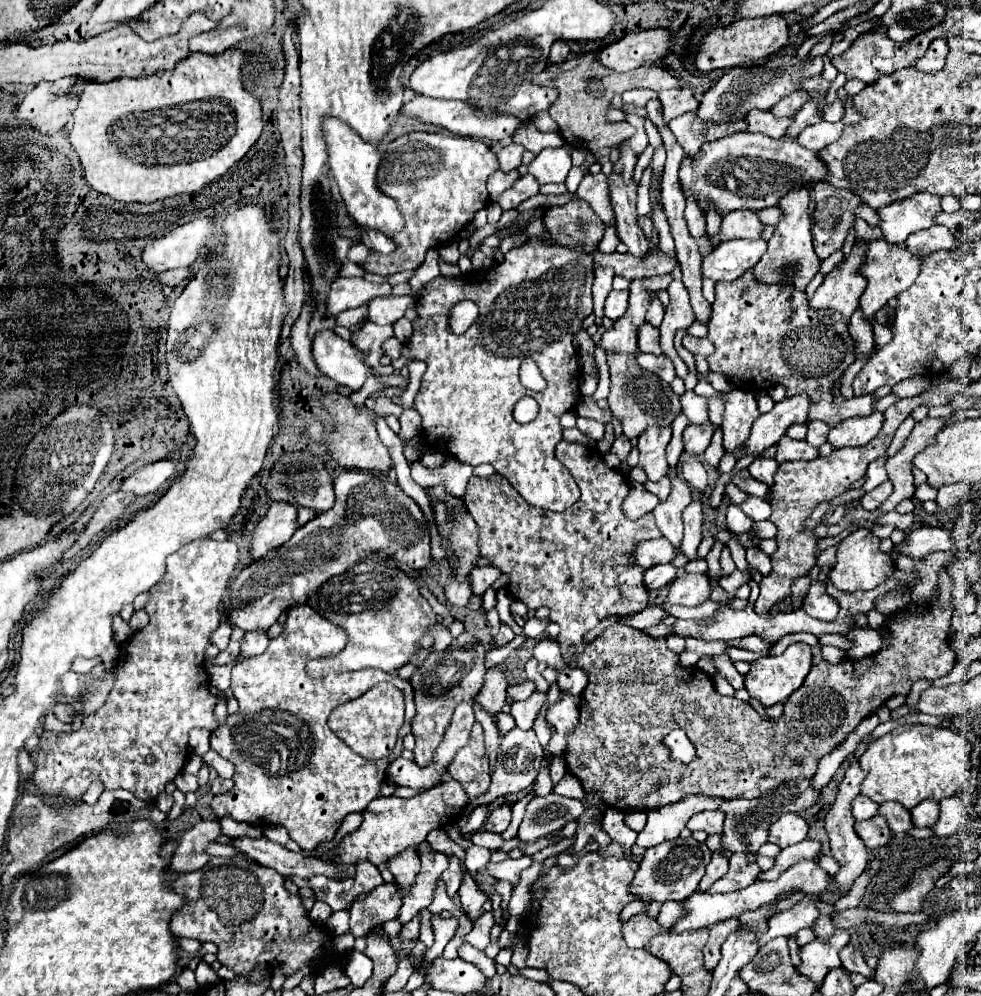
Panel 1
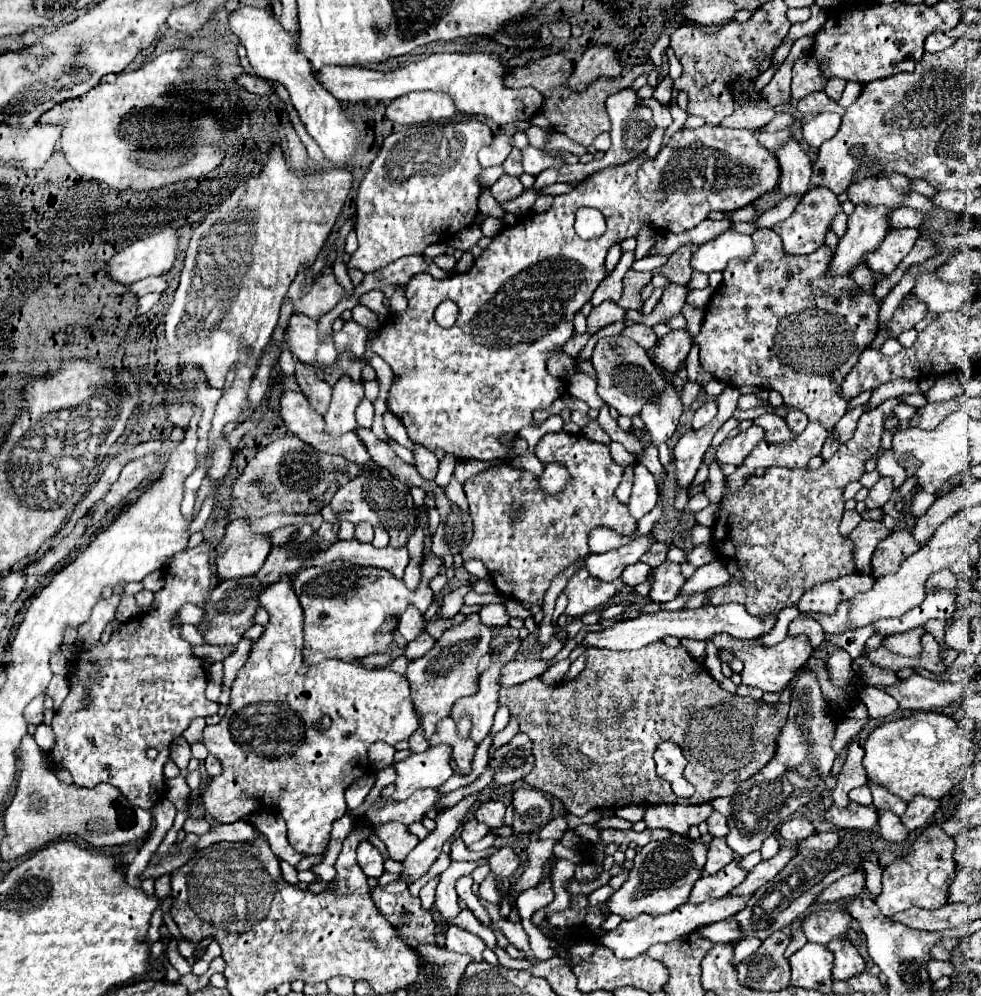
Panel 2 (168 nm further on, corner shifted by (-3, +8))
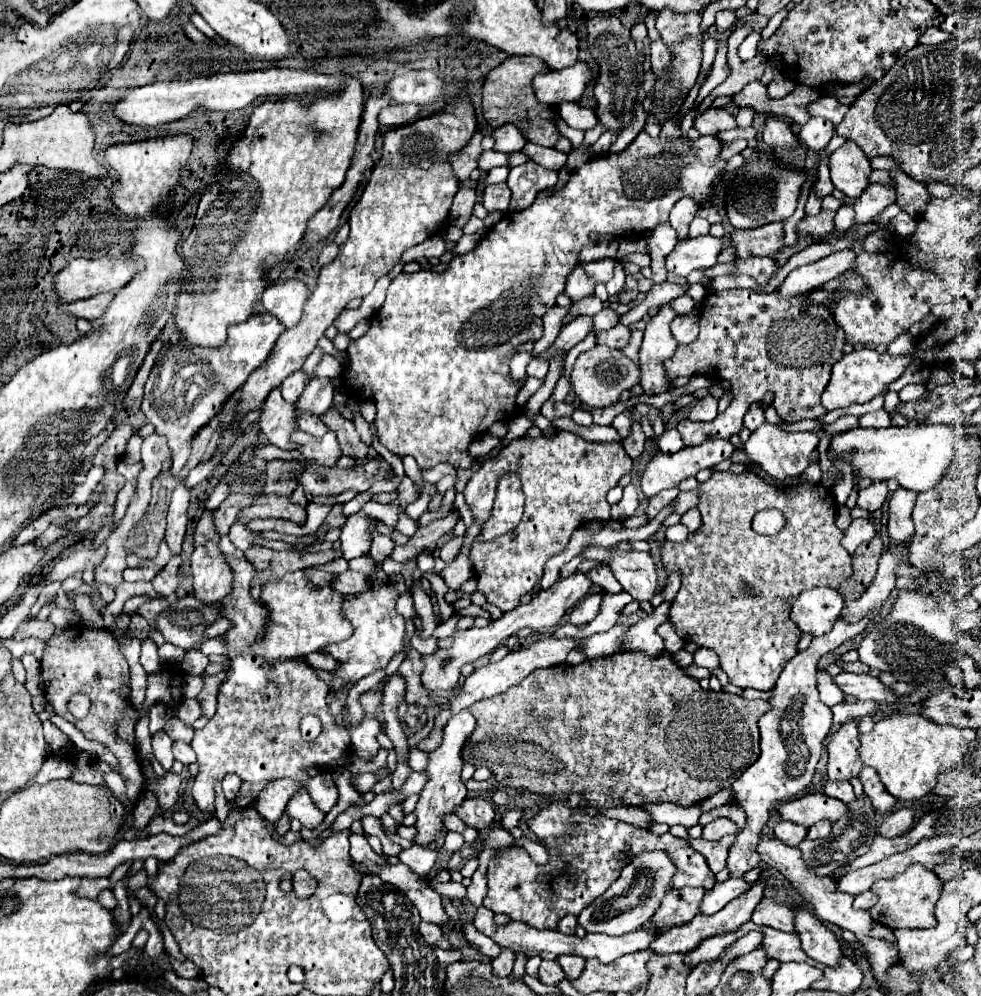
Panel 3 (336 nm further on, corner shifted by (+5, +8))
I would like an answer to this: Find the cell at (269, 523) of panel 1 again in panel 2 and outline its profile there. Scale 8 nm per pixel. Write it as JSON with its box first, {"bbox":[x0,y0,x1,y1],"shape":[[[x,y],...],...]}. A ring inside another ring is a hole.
{"bbox":[216,518,272,580],"shape":[[[242,518],[228,524],[216,558],[220,580],[252,576],[262,568],[272,542],[268,534],[254,534],[250,526],[250,520]]]}

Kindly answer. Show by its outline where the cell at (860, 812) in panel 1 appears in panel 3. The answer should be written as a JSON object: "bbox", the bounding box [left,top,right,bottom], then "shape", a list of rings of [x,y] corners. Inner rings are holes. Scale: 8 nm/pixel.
{"bbox":[824,780,856,804],"shape":[[[846,780],[826,782],[824,794],[830,796],[830,798],[838,798],[838,800],[842,800],[844,804],[848,804],[848,802],[852,802],[852,800],[856,798],[856,796],[854,796],[854,790],[852,790],[852,786],[850,786],[850,782],[846,782]]]}

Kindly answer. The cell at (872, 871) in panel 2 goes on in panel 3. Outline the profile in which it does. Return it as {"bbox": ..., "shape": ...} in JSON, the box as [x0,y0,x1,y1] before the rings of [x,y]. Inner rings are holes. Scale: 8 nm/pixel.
{"bbox":[854,890,876,910],"shape":[[[870,890],[862,892],[862,894],[858,894],[854,898],[854,908],[856,910],[870,910],[874,904],[876,904],[876,898],[874,898],[874,894]]]}

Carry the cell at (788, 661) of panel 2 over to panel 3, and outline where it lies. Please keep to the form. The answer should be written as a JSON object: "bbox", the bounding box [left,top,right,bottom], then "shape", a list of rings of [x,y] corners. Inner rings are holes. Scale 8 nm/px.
{"bbox":[660,472,852,690],"shape":[[[714,472],[710,476],[708,482],[700,484],[698,486],[700,490],[700,514],[702,514],[702,526],[692,532],[688,536],[686,542],[682,544],[676,544],[676,542],[662,542],[662,548],[660,548],[660,560],[662,560],[662,566],[664,570],[670,574],[678,572],[682,576],[682,586],[680,586],[680,592],[678,596],[674,598],[672,606],[670,606],[670,620],[676,628],[676,634],[686,642],[694,642],[698,644],[700,648],[710,648],[718,654],[720,658],[720,668],[728,674],[730,682],[740,686],[740,688],[754,688],[754,690],[772,690],[780,672],[784,670],[784,664],[796,656],[796,644],[800,640],[800,630],[796,628],[796,624],[792,624],[790,620],[790,608],[792,608],[792,602],[800,596],[802,590],[806,588],[816,588],[816,586],[828,586],[828,588],[838,588],[848,572],[852,572],[852,556],[840,546],[840,540],[842,540],[842,530],[836,528],[834,524],[834,518],[836,518],[836,500],[832,496],[832,492],[824,486],[824,484],[796,484],[796,486],[782,486],[782,488],[774,488],[774,486],[768,486],[764,484],[758,476],[754,476],[752,472],[742,472],[742,474],[730,474],[730,472]],[[764,508],[776,508],[780,510],[784,516],[786,516],[786,526],[784,530],[780,530],[776,536],[760,536],[752,530],[752,518],[756,512],[764,510]]]}

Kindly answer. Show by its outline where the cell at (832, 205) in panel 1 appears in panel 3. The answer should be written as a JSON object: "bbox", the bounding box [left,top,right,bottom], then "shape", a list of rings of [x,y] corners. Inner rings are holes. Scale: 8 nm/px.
{"bbox":[730,222,782,258],"shape":[[[782,222],[766,224],[752,230],[734,230],[730,234],[730,246],[736,258],[748,256],[774,256],[782,248]]]}

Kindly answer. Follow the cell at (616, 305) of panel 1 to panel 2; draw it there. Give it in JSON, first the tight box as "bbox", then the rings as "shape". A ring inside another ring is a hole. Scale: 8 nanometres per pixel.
{"bbox":[586,300,626,334],"shape":[[[606,300],[606,302],[602,302],[600,306],[592,308],[590,316],[586,318],[586,320],[588,320],[588,332],[594,334],[594,332],[600,330],[602,326],[612,324],[612,322],[618,322],[618,320],[622,320],[624,316],[626,316],[626,310],[620,308],[618,302]]]}

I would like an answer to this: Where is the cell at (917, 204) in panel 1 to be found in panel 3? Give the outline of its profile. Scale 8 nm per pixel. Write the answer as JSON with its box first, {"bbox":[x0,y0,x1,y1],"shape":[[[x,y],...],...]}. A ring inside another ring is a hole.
{"bbox":[830,142,872,198],"shape":[[[846,142],[830,154],[830,180],[834,188],[842,190],[848,198],[858,198],[868,186],[868,174],[872,172],[868,158],[860,152],[860,146]]]}

